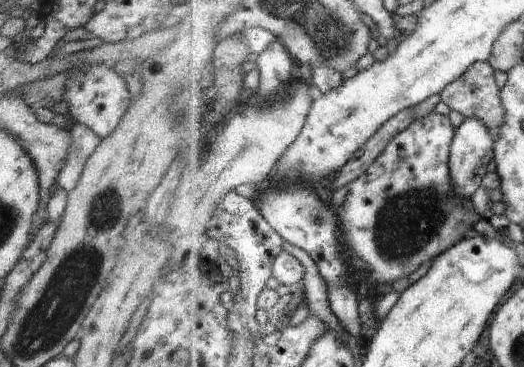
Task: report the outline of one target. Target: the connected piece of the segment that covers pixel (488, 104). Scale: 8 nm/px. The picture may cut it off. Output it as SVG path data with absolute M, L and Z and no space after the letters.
M489 60L480 61L464 77L460 77L442 91L443 101L451 110L461 112L467 119L484 121L497 138L506 123L506 109L502 105L502 89L496 81L496 71Z

